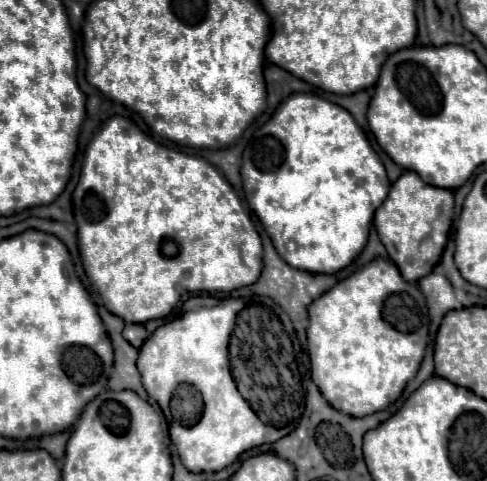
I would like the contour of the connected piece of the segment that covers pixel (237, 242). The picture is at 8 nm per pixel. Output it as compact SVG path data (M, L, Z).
M113 116L87 144L79 184L73 190L73 212L75 212L77 236L79 236L79 254L83 260L85 274L91 280L91 284L97 288L97 292L101 294L107 310L113 312L115 316L123 318L125 322L145 324L147 320L163 318L163 316L171 314L171 310L181 300L181 296L187 296L193 292L217 292L217 290L233 290L233 288L249 286L259 278L261 268L263 268L261 238L259 238L249 214L245 212L239 196L227 182L227 178L213 164L209 164L207 160L203 160L199 156L189 156L185 152L165 148L163 144L151 140L135 122L131 122L123 116Z

